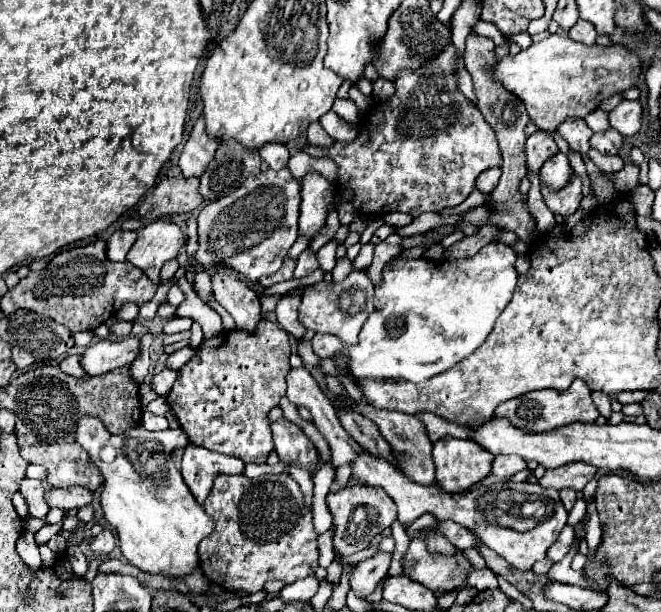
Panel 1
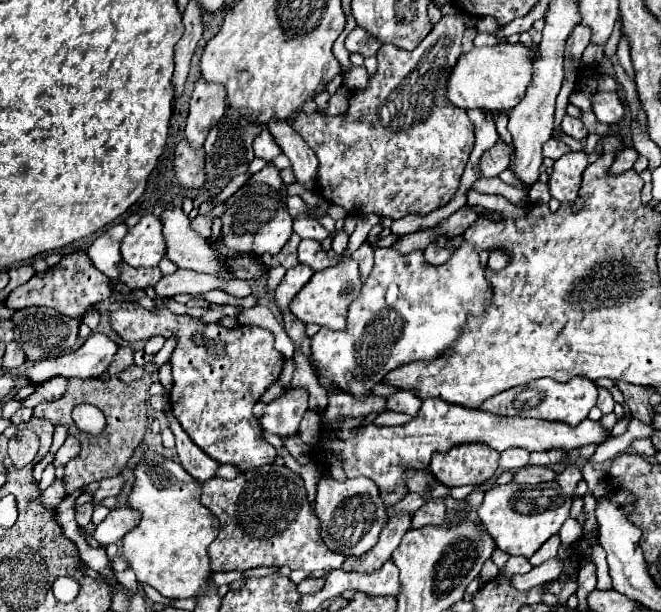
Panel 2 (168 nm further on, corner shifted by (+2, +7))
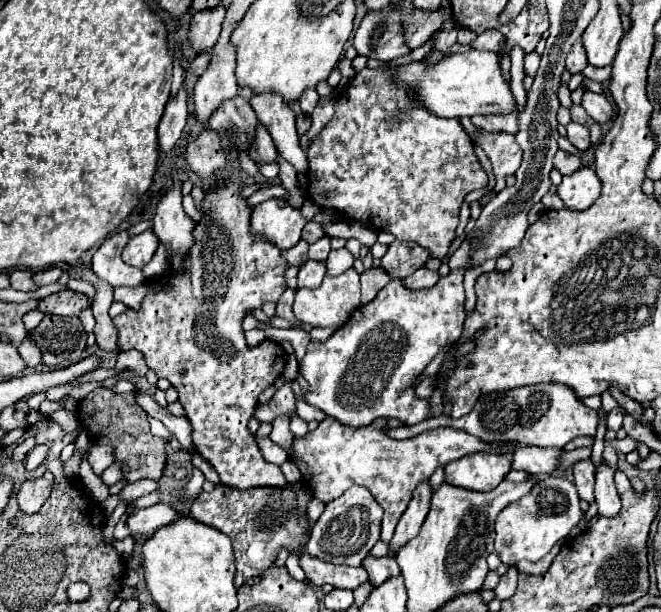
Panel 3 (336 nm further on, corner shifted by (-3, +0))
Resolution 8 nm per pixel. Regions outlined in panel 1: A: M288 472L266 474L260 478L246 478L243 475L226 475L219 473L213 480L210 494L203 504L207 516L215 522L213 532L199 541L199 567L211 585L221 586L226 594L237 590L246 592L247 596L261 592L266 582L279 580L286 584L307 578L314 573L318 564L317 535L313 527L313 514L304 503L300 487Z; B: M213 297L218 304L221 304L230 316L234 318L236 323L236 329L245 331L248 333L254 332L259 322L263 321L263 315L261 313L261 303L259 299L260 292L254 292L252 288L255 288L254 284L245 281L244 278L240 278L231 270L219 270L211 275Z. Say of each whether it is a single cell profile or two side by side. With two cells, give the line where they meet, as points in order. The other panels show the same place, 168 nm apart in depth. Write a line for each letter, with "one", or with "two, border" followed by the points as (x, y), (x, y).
A: one
B: one

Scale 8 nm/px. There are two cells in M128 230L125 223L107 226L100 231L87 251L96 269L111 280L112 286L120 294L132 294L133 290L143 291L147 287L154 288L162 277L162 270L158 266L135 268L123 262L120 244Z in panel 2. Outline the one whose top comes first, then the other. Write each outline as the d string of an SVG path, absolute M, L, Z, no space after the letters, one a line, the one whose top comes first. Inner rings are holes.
M125 223L107 226L100 231L99 236L92 242L87 251L87 255L96 269L111 280L112 286L115 286L115 290L120 294L133 293L133 289L128 288L120 280L120 267L123 262L120 244L128 230L129 228L126 227Z
M122 262L120 267L120 280L133 290L143 291L147 287L154 288L161 277L162 270L158 266L135 268Z

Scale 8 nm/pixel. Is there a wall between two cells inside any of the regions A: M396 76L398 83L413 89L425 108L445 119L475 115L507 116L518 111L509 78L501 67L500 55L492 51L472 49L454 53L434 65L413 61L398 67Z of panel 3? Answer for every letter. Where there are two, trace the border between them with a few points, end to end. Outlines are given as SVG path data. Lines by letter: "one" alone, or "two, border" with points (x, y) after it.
A: one

